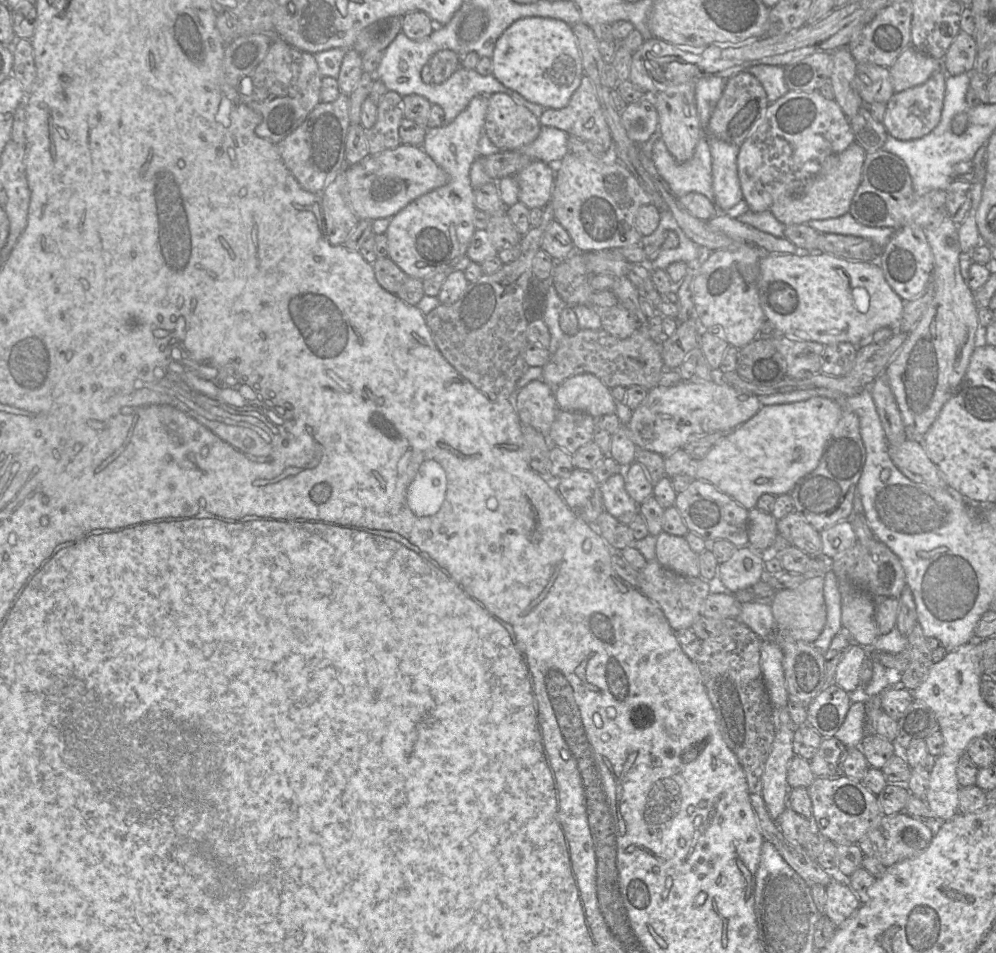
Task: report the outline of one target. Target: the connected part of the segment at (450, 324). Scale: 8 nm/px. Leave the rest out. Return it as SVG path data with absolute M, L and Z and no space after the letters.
M550 203L542 209L539 226L531 227L522 236L520 255L516 260L503 263L492 274L482 274L475 282L468 281L467 288L456 302L440 303L425 314L432 339L446 361L491 400L512 400L516 383L527 368L524 351L529 344L529 322L524 310L524 299L534 278L534 257L541 249L546 228L554 220Z

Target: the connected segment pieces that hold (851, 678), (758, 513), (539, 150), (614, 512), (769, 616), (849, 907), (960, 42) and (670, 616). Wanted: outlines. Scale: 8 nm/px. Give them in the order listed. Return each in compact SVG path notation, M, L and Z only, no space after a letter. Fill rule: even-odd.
M852 643L844 652L836 669L835 683L848 693L860 686L860 668L868 649L857 643Z
M758 508L748 512L748 545L761 554L772 546L778 535L777 521L771 513L765 513Z
M541 126L538 137L530 144L518 150L522 154L528 155L531 159L536 159L547 163L554 168L567 155L568 134L554 127Z
M625 471L611 476L600 485L604 509L619 522L629 526L639 513L637 504L625 489Z
M743 603L737 618L761 639L772 637L777 630L776 621L769 604Z
M835 876L825 888L826 903L824 915L836 927L839 927L857 911L861 901L853 892L846 879L839 876Z
M960 31L947 50L942 67L947 75L959 75L974 71L977 44L974 36Z
M647 561L646 566L639 573L638 589L662 610L672 630L690 629L694 621L701 616L701 607L710 594L708 582L700 576L693 578L679 575L665 568L658 561Z

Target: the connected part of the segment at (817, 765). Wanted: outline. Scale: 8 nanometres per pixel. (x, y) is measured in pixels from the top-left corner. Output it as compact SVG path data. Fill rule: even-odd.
M824 738L821 745L809 761L815 777L836 777L843 775L843 762L847 748L837 738Z

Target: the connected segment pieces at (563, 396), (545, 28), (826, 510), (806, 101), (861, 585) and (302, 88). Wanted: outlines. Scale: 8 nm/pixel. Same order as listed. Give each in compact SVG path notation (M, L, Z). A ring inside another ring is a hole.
M590 373L575 375L564 380L555 389L555 397L560 409L585 412L595 419L616 413L611 389Z
M525 17L513 22L497 39L491 60L491 74L500 83L544 108L565 107L584 75L572 27L553 18Z
M843 411L836 428L827 440L817 467L800 478L790 496L794 511L802 516L816 531L847 520L853 511L853 498L865 463L866 451L860 434L858 416Z
M791 90L769 103L758 126L739 147L738 176L750 211L769 210L780 197L795 195L820 171L827 157L845 151L855 136L841 107L817 90Z
M877 538L868 543L857 541L854 546L832 559L831 570L837 578L841 597L848 593L867 593L871 597L880 635L889 633L896 626L901 593L907 586L907 578L900 559L887 545Z
M275 37L265 58L241 80L239 87L240 99L262 116L261 123L255 129L256 135L276 145L297 129L321 102L322 78L313 54L301 51L283 39Z

